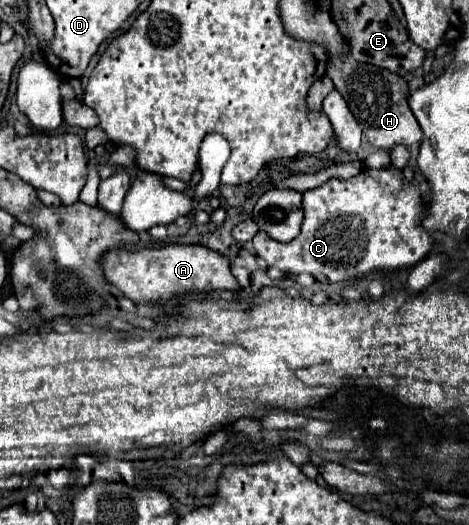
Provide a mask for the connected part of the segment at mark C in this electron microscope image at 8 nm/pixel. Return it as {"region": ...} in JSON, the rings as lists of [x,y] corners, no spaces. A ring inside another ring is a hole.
{"region":[[[389,165],[385,169],[365,169],[357,177],[347,180],[331,179],[327,183],[303,193],[303,209],[305,209],[305,221],[301,227],[301,233],[291,243],[281,243],[271,239],[269,235],[259,231],[251,245],[253,251],[267,261],[269,267],[277,267],[281,273],[287,275],[325,275],[331,283],[343,283],[351,277],[369,273],[373,269],[389,271],[399,267],[409,267],[419,263],[423,257],[429,255],[433,249],[433,237],[423,229],[421,221],[429,215],[429,209],[423,201],[423,193],[419,189],[419,183],[411,181],[405,183],[401,169]]]}

